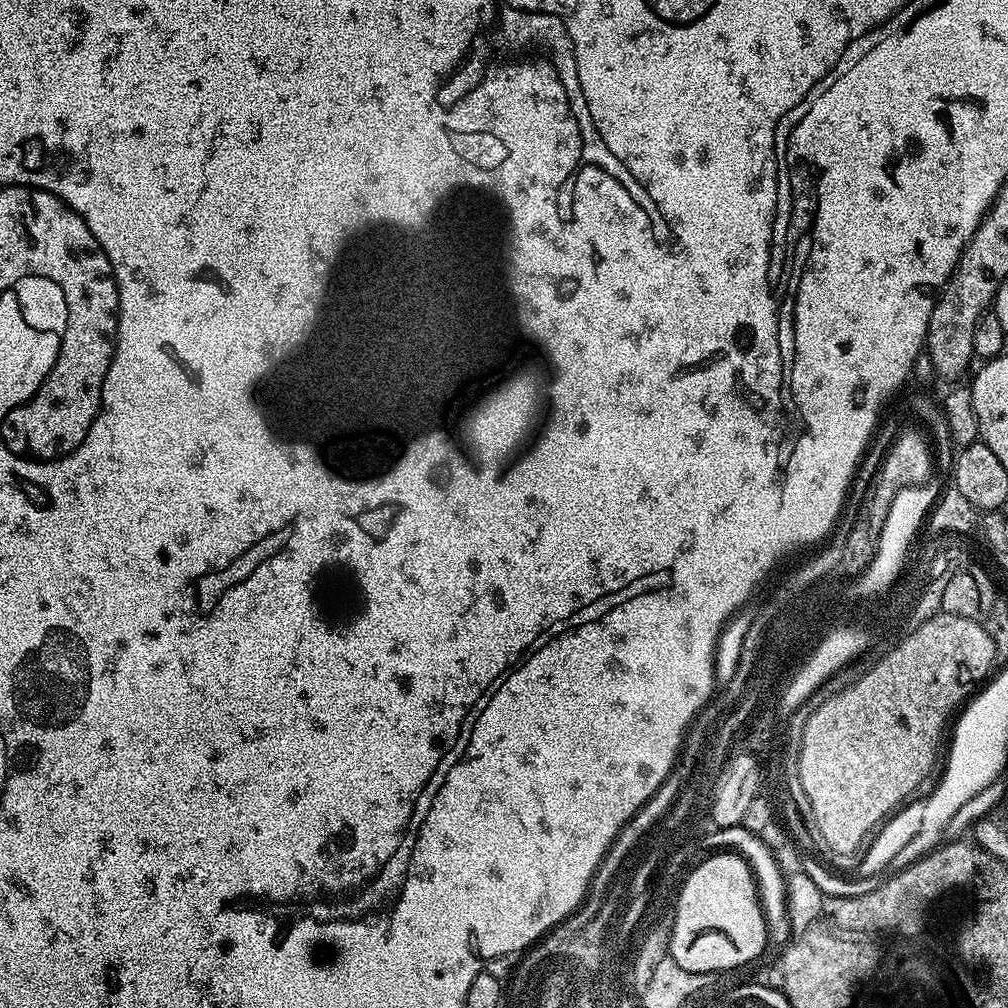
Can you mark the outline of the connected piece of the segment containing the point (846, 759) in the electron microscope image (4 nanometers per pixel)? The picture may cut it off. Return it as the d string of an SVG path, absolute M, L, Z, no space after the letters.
M954 614L935 616L926 622L922 622L917 629L908 632L903 639L904 641L897 648L890 649L869 672L862 673L849 688L844 688L841 692L834 693L825 704L818 705L816 709L813 707L808 714L806 735L804 735L804 760L798 762L798 777L801 779L802 789L805 790L806 798L809 799L811 823L814 825L815 831L816 828L820 831L820 836L824 839L825 846L836 856L848 856L851 852L856 851L856 853L859 853L865 841L913 795L911 792L927 778L928 771L936 764L936 751L940 748L940 735L943 734L944 727L948 724L948 719L950 719L950 724L957 709L989 679L990 673L993 671L992 664L995 665L997 663L996 655L994 654L994 642L990 642L990 634L984 629L983 623L979 620L958 618Z

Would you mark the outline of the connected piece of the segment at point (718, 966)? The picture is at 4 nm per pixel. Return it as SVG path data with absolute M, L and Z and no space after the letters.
M721 850L706 858L684 877L674 901L672 933L669 954L684 971L726 971L742 968L744 964L759 961L764 948L769 947L768 931L756 897L756 880L741 856L731 850Z

